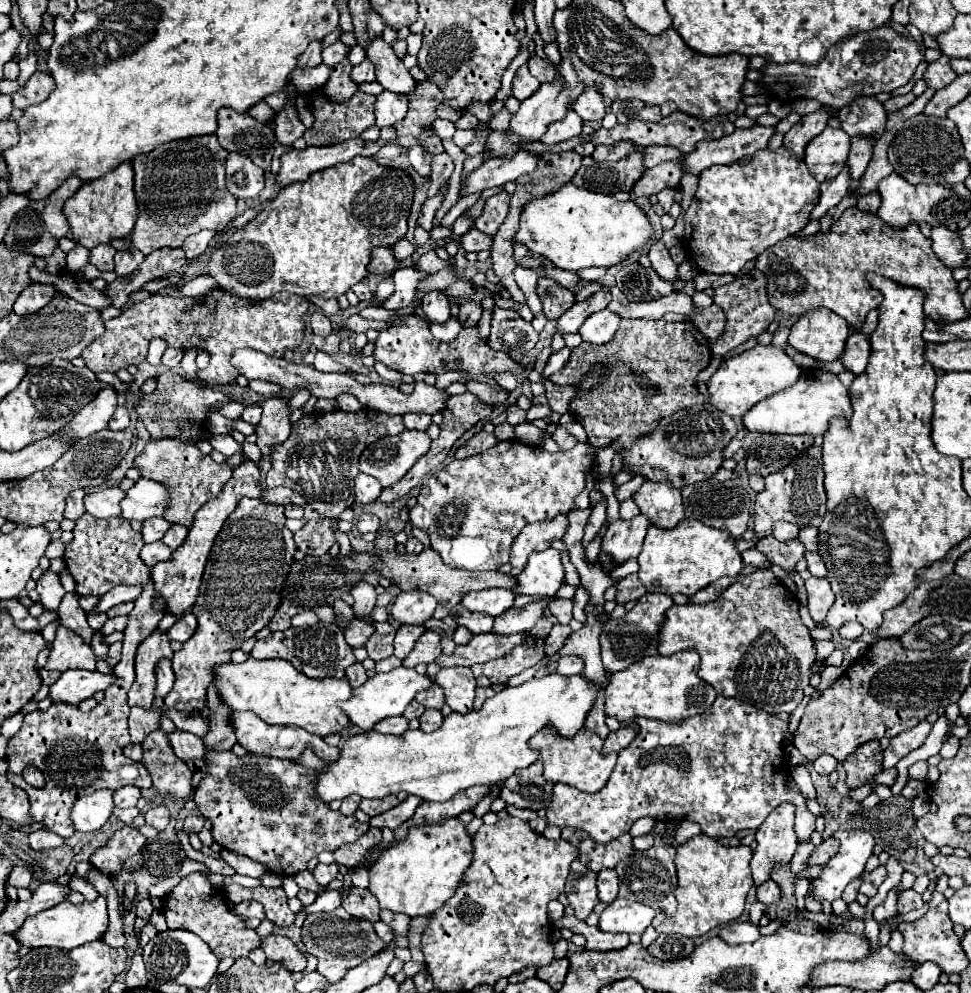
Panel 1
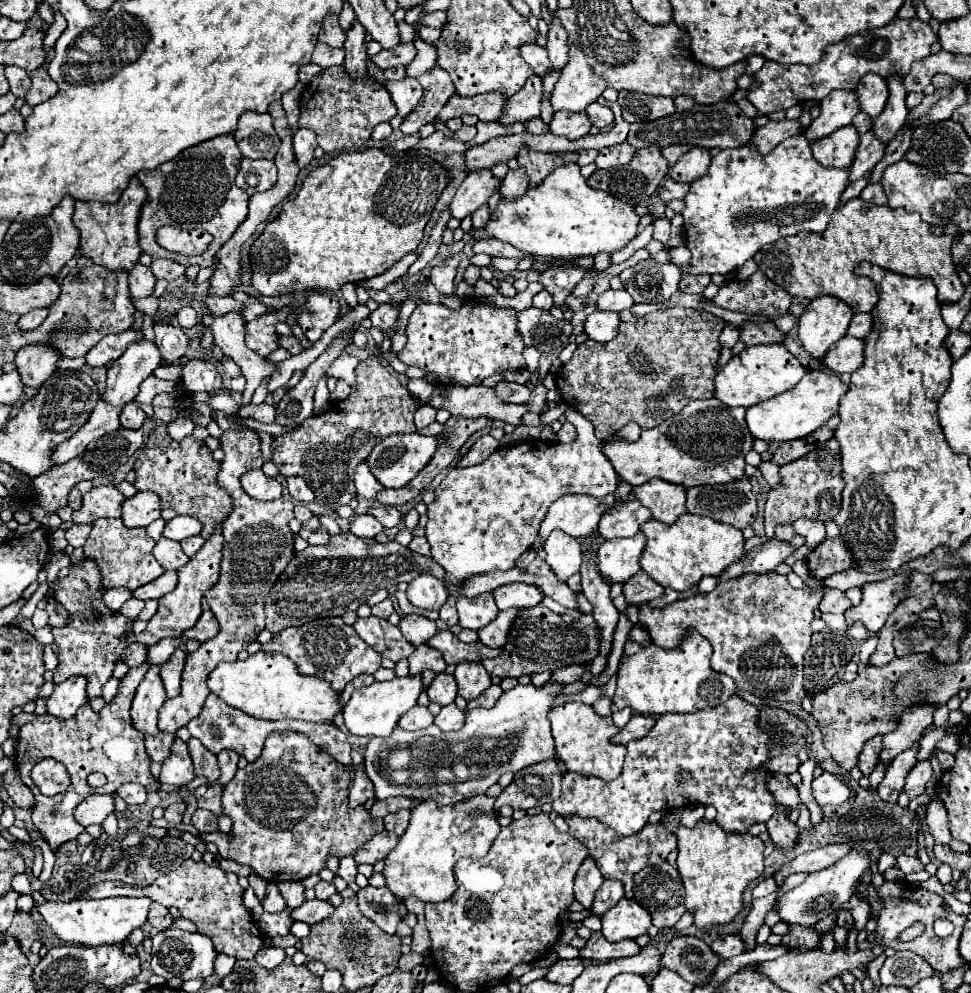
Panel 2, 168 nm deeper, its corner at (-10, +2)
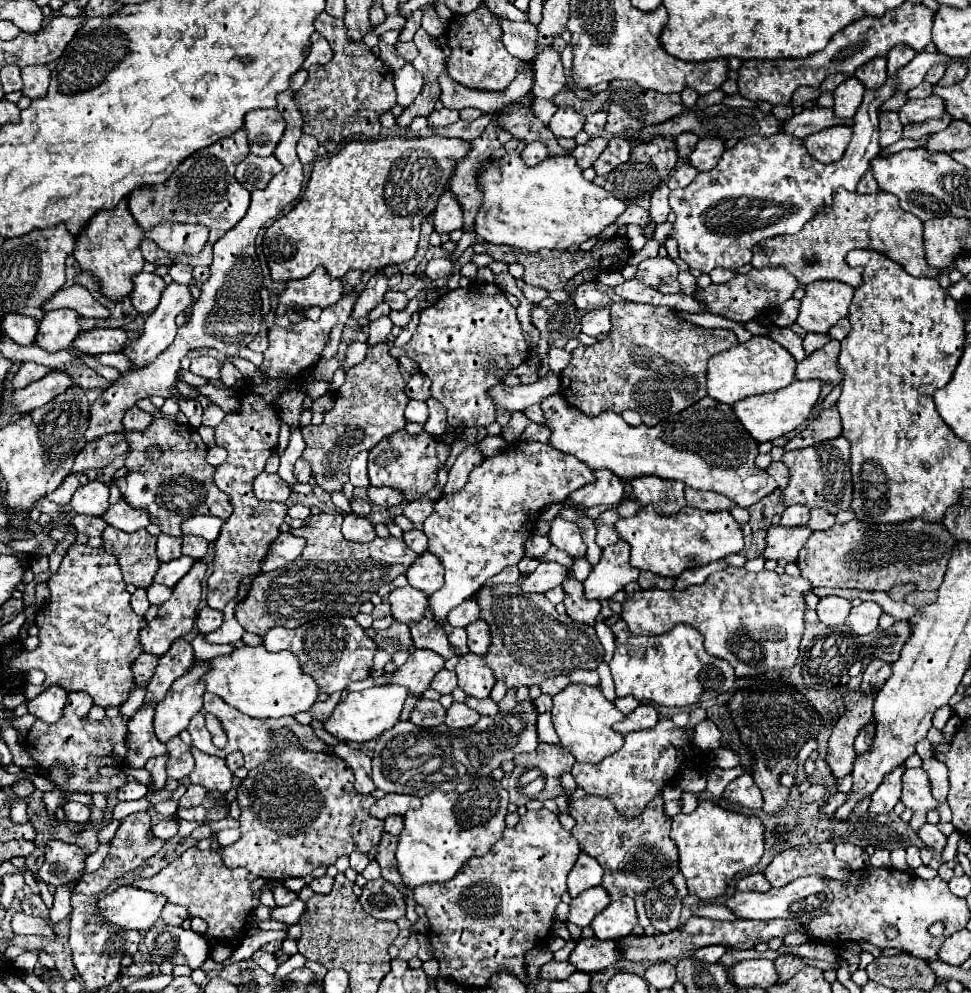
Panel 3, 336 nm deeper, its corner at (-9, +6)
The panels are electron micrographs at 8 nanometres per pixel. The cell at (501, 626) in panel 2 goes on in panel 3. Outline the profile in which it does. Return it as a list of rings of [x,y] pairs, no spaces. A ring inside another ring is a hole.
[[[478,619],[476,623],[470,623],[466,627],[468,631],[468,649],[476,655],[486,655],[492,639],[490,639],[490,625]]]

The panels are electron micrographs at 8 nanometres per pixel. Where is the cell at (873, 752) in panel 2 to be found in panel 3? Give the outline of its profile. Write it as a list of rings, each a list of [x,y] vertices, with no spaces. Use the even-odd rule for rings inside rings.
[[[866,725],[860,733],[858,733],[858,737],[856,737],[856,741],[854,741],[854,749],[856,749],[856,753],[858,755],[862,755],[862,751],[866,751],[866,749],[870,749],[870,743],[872,743],[872,739],[874,739],[874,725]]]

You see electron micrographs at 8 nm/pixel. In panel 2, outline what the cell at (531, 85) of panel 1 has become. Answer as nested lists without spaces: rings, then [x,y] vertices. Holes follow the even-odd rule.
[[[533,75],[519,93],[515,93],[511,99],[507,99],[507,107],[503,109],[499,123],[513,125],[513,123],[523,123],[533,117],[539,117],[541,93],[543,93],[543,81],[541,81],[541,77]]]

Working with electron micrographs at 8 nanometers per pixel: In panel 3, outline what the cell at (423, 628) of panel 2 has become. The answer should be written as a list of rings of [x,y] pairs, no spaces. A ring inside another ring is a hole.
[[[410,585],[394,589],[390,593],[388,601],[392,607],[392,617],[398,623],[406,623],[406,625],[422,619],[426,609],[428,609],[428,597]]]

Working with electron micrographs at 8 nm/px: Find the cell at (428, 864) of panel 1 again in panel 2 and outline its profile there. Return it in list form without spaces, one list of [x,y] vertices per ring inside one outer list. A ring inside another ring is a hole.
[[[475,795],[455,805],[437,805],[433,799],[425,799],[411,809],[407,831],[385,859],[383,875],[391,893],[401,899],[415,895],[425,903],[449,899],[457,887],[453,865],[461,857],[485,857],[501,831],[493,805],[495,797]]]

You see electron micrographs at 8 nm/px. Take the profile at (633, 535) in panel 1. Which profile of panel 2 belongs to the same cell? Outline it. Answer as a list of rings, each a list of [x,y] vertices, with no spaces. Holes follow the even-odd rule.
[[[643,533],[629,539],[603,541],[599,547],[599,571],[609,583],[625,583],[631,579],[639,567],[639,555],[643,553]]]

